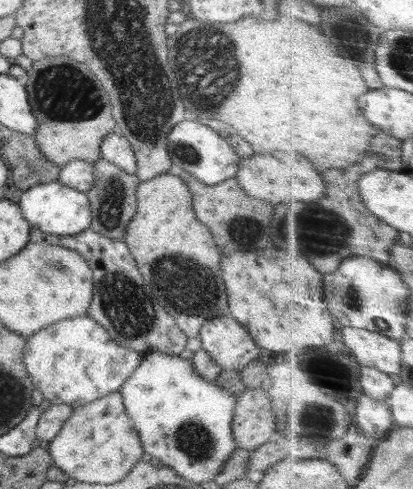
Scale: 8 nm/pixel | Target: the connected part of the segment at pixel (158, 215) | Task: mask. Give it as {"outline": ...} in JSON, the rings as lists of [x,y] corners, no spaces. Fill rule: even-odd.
{"outline":[[[175,170],[141,181],[136,190],[137,212],[127,225],[124,243],[129,247],[145,284],[151,288],[187,338],[200,336],[203,323],[230,310],[221,278],[221,254],[209,229],[197,220],[192,194]]]}

